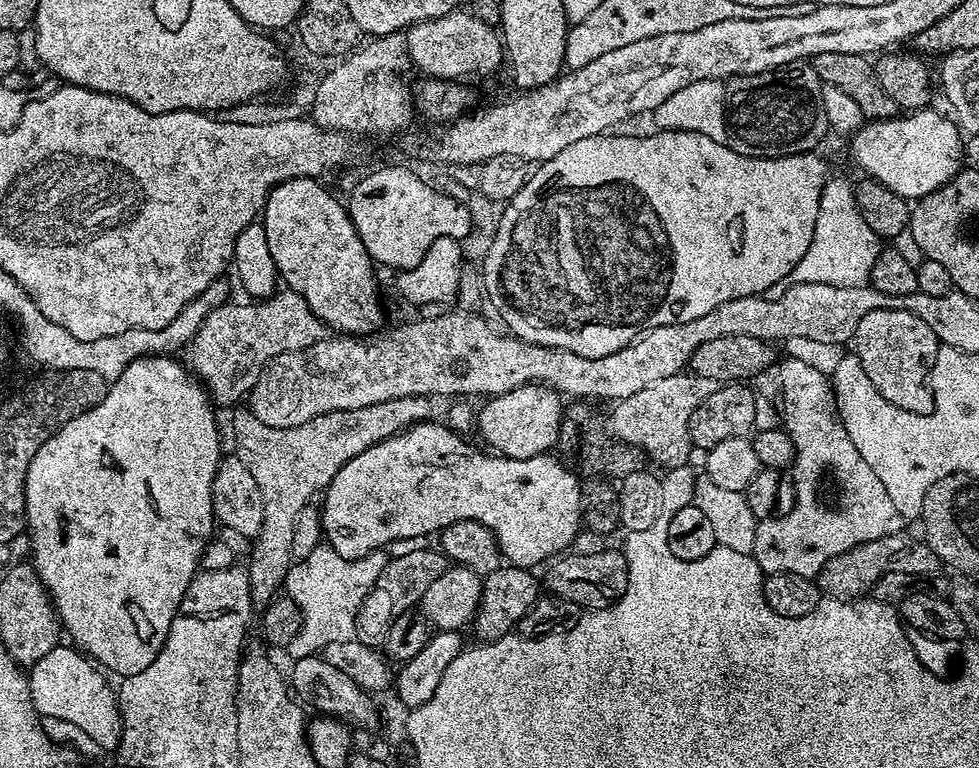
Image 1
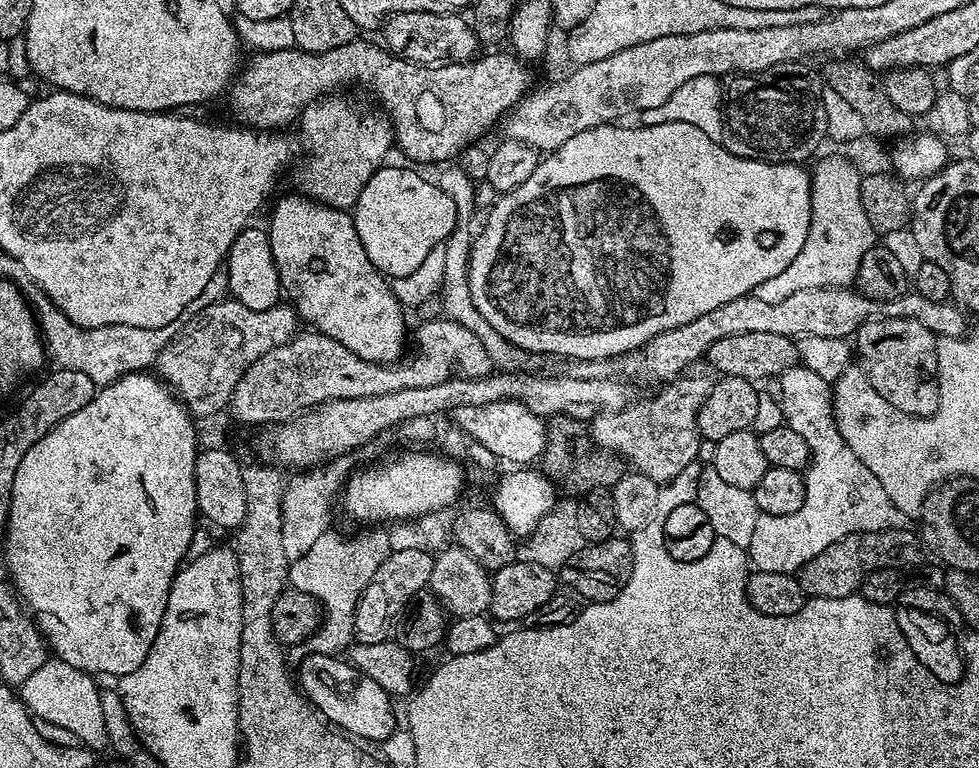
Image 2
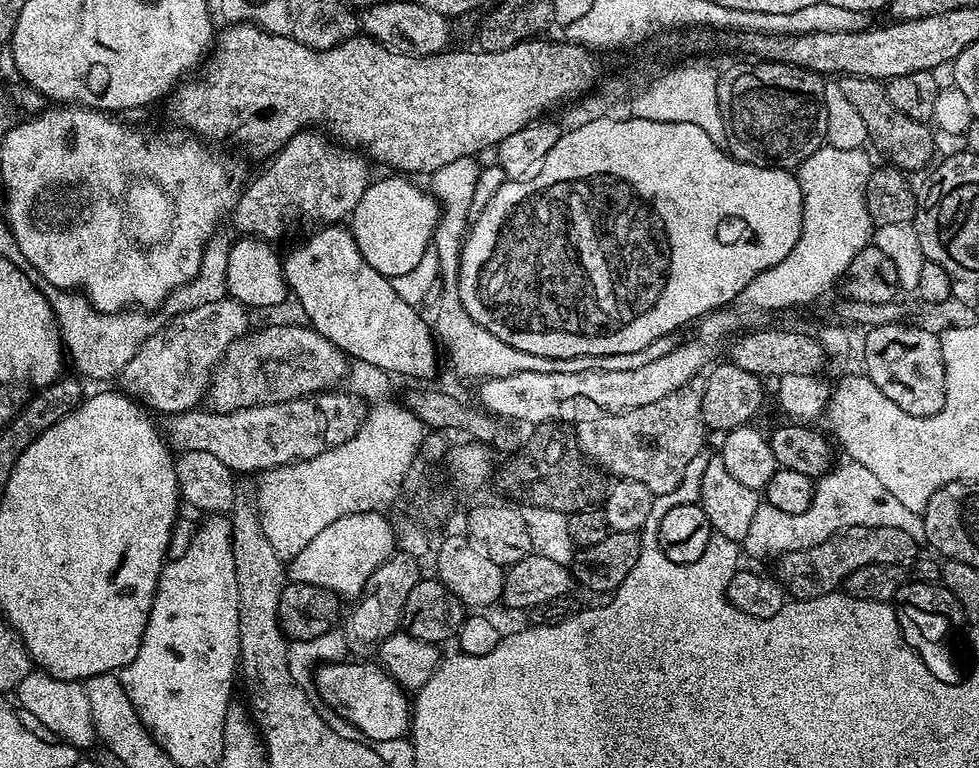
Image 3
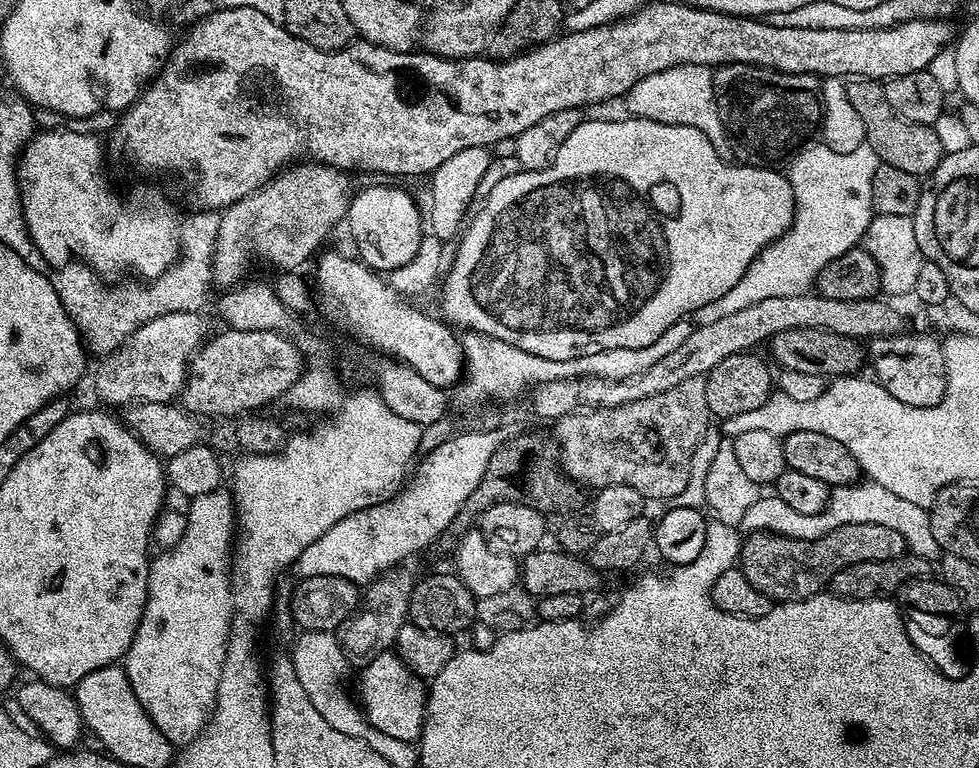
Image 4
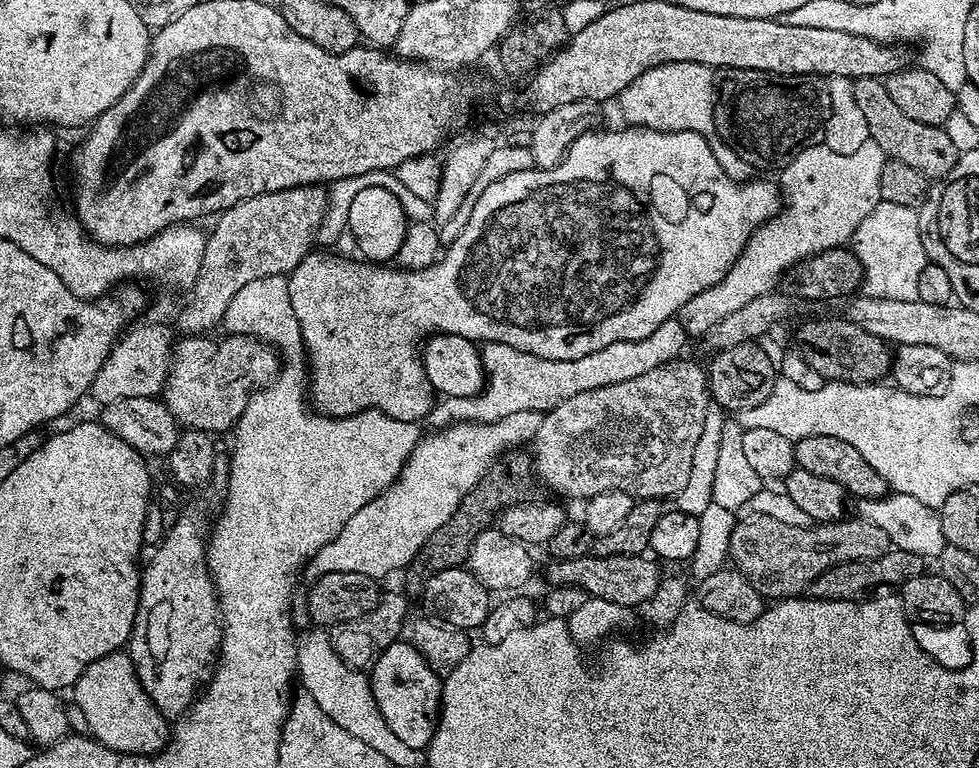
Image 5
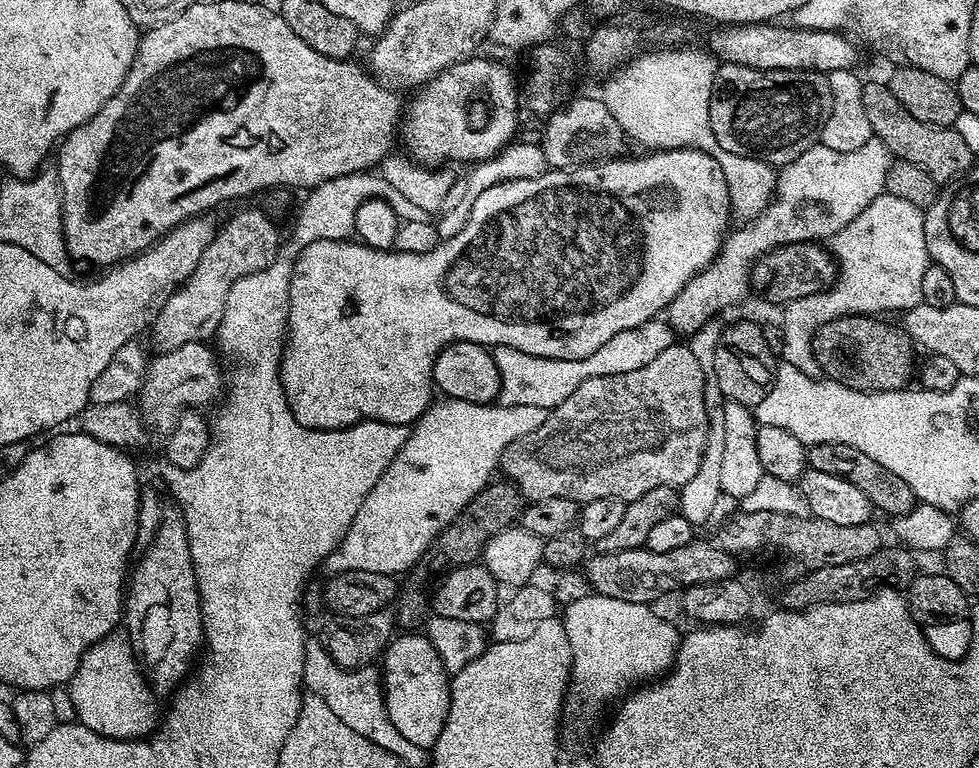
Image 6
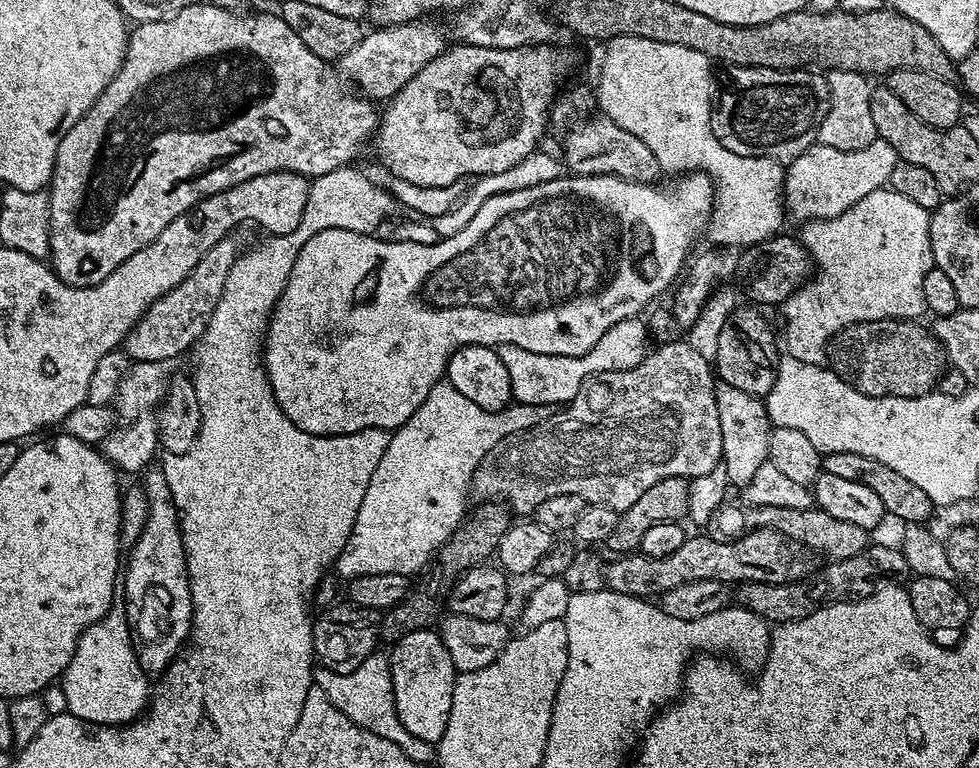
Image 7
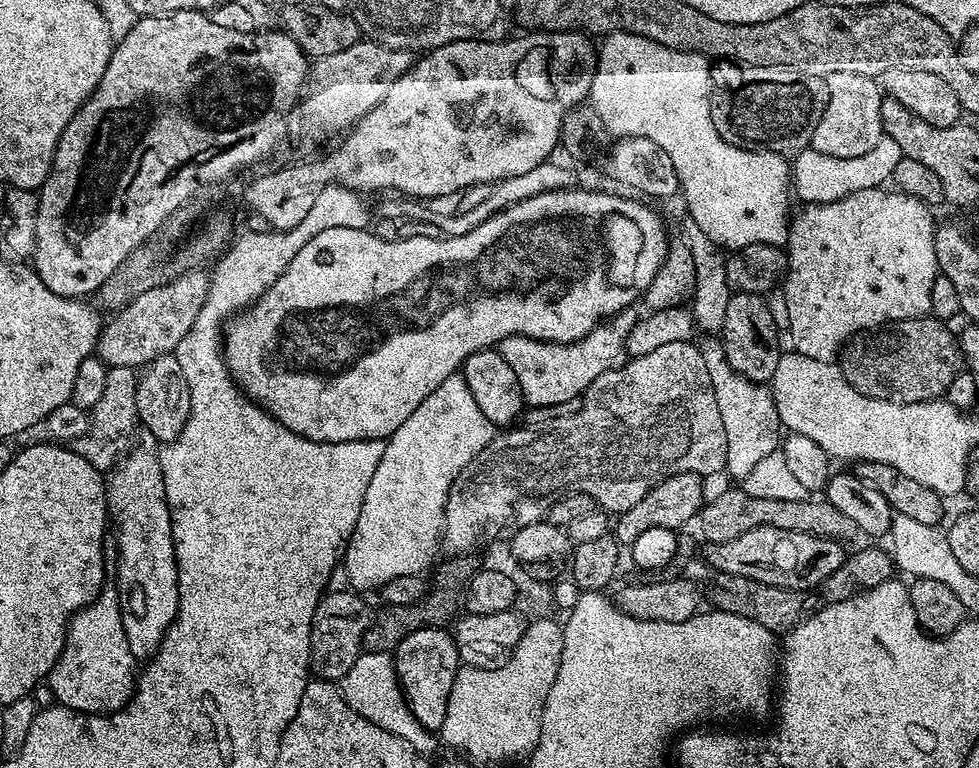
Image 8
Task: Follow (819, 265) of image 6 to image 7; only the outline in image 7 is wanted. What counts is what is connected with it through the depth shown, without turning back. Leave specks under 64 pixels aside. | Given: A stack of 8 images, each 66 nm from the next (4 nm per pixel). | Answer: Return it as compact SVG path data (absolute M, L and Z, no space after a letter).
M777 234L771 240L760 244L749 244L736 257L734 280L739 291L749 296L756 306L764 304L783 305L806 280L813 275L814 265L811 254L803 247L795 235Z

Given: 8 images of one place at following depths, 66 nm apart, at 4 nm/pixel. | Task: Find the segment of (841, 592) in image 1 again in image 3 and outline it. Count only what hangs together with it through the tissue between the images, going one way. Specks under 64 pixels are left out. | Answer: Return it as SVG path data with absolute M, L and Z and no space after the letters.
M850 526L843 532L826 538L826 542L818 546L779 557L774 564L776 567L774 576L783 584L784 591L789 597L809 600L837 591L843 585L845 578L862 566L911 565L918 556L916 548L918 541L910 538L906 530L898 530L894 526Z

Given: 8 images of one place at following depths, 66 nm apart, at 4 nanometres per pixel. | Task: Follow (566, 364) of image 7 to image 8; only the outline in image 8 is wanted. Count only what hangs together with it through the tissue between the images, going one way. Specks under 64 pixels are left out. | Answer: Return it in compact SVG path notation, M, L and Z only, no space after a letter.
M632 310L618 313L572 344L550 344L525 336L511 336L500 341L498 351L502 358L506 358L506 362L510 362L510 367L518 377L525 405L540 409L583 397L598 374L620 367L626 359L627 338L638 321L634 313Z

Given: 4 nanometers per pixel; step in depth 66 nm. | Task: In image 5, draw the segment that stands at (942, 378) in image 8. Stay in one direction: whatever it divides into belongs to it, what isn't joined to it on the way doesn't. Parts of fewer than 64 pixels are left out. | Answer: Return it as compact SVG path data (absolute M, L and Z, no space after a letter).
M846 318L806 321L796 332L796 344L802 359L826 382L875 384L889 375L894 359L894 352L888 341L874 334L866 334L862 326L854 326L854 322Z

